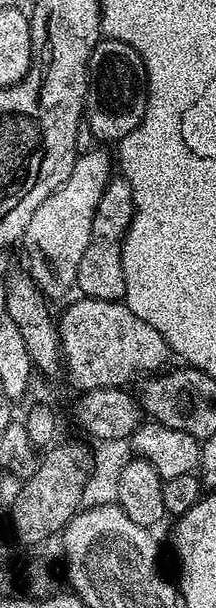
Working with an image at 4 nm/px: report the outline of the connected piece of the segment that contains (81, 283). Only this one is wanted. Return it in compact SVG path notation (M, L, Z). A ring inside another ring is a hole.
M123 175L110 180L95 211L91 223L90 242L79 261L76 288L82 289L86 298L95 301L121 301L125 296L125 276L123 275L123 243L133 222L133 192L131 183Z

